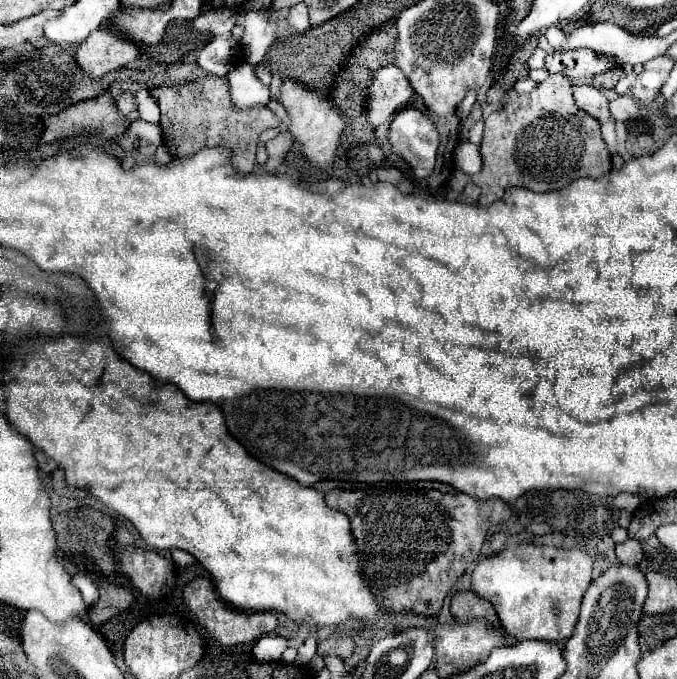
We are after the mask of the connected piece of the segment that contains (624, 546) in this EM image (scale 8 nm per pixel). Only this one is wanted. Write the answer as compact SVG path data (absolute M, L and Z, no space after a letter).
M628 538L622 544L616 544L616 556L626 566L638 566L642 560L642 546L638 540Z

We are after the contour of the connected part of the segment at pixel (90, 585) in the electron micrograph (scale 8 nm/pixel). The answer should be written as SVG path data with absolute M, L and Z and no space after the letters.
M72 576L72 584L82 592L86 608L90 608L90 606L94 606L98 602L100 590L98 590L98 586L90 578L86 578L86 576Z

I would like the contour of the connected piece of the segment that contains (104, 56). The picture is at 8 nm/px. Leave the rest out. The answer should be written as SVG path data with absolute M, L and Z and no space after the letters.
M96 30L92 32L82 50L76 50L76 62L84 72L92 78L102 76L110 70L118 70L140 56L138 46L116 36L110 30Z

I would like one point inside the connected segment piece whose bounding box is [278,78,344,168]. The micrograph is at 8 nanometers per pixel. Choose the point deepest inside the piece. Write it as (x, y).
(316, 124)

